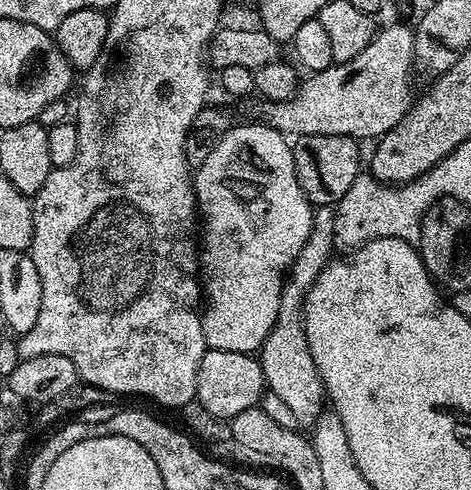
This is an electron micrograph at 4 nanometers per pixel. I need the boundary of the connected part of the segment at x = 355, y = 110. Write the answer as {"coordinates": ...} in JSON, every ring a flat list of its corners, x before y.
{"coordinates":[[393,23,374,34,373,40,351,61,334,63,333,66,322,71,312,72,309,80,298,86,297,93,290,99,278,103,262,102,260,118,270,127,281,132,286,137,300,137,303,135,346,135,358,141,370,139,376,141,386,135,403,117,415,102,413,95,413,71,415,60,413,58,413,33,412,26,404,27,401,23]]}

